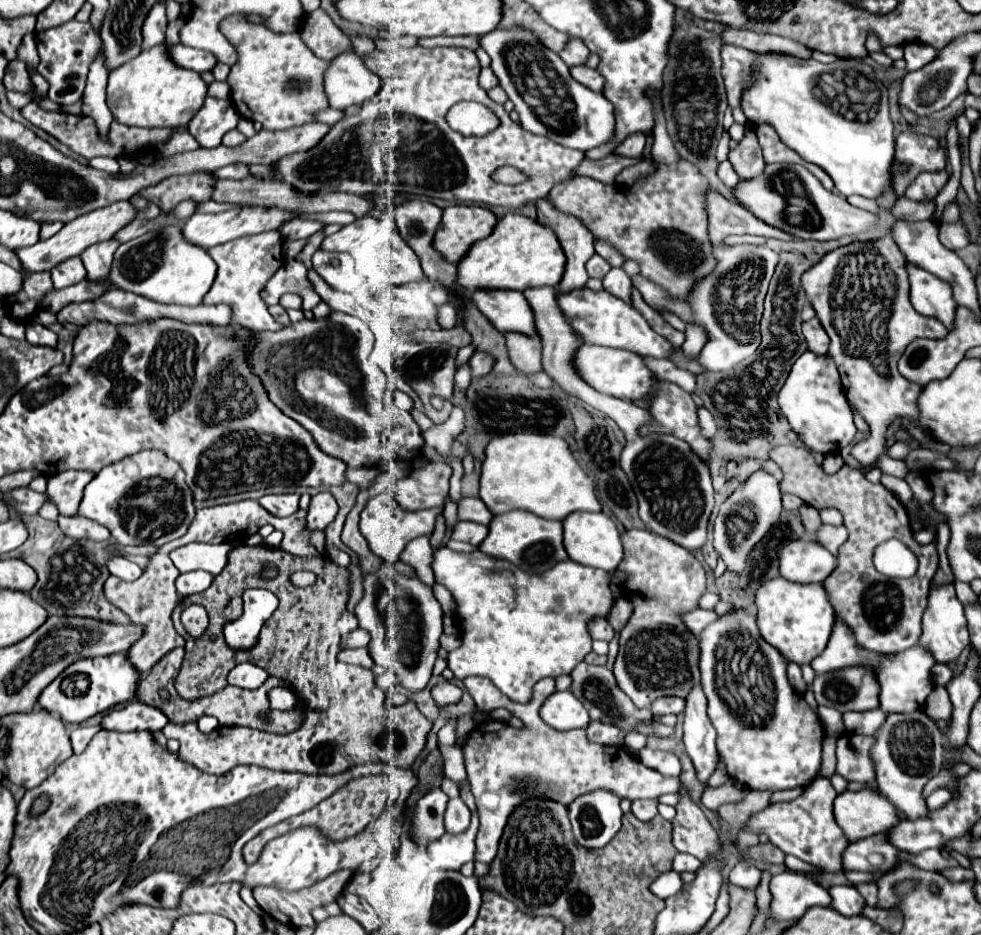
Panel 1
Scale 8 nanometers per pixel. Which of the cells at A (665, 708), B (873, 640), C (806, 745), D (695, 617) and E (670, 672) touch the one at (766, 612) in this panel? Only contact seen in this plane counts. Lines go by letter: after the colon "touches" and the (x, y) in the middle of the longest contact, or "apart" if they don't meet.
A: apart
B: touches (830, 601)
C: touches (766, 640)
D: apart
E: apart

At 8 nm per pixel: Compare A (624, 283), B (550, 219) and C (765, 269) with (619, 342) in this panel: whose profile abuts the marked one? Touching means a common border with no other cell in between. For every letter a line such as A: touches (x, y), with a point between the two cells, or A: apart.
A: touches (618, 297)
B: touches (571, 290)
C: touches (702, 364)

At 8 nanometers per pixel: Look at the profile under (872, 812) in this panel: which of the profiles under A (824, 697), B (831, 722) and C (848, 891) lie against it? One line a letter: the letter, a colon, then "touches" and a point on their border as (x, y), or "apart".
A: apart
B: apart
C: apart

